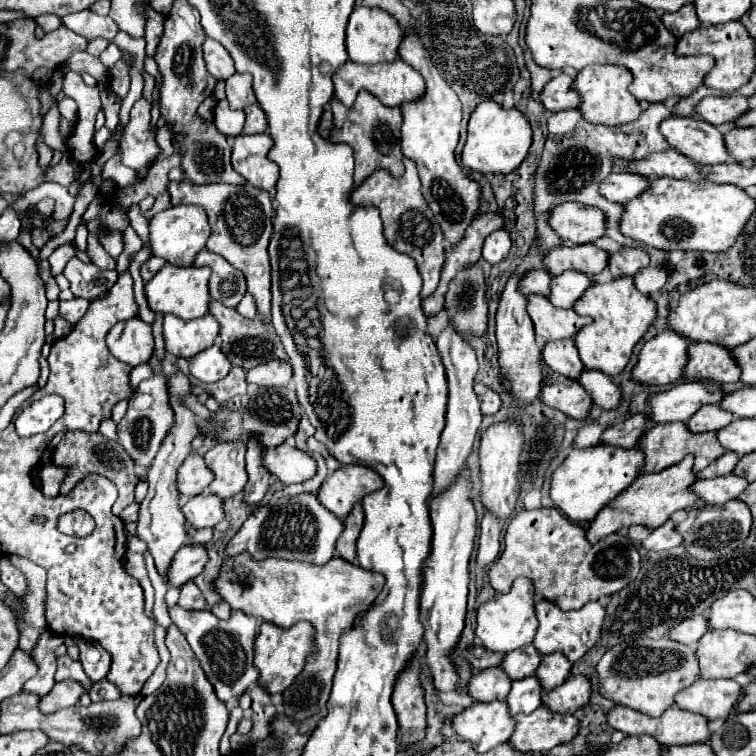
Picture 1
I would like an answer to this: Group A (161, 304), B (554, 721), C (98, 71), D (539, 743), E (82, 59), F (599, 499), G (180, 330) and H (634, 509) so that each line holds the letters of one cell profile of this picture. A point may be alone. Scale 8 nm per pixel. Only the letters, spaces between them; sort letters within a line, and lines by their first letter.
A
B D
C E
F
G
H

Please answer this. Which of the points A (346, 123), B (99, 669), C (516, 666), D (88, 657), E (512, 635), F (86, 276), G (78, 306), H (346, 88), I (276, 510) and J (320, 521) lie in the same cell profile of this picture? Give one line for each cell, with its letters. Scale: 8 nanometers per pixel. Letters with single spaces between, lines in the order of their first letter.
A
B D
C
E
F
G
H
I J

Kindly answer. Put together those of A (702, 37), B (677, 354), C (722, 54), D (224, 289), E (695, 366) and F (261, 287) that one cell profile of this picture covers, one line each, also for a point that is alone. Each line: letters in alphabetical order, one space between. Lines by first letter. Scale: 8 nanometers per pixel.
A C
B
D
E
F

